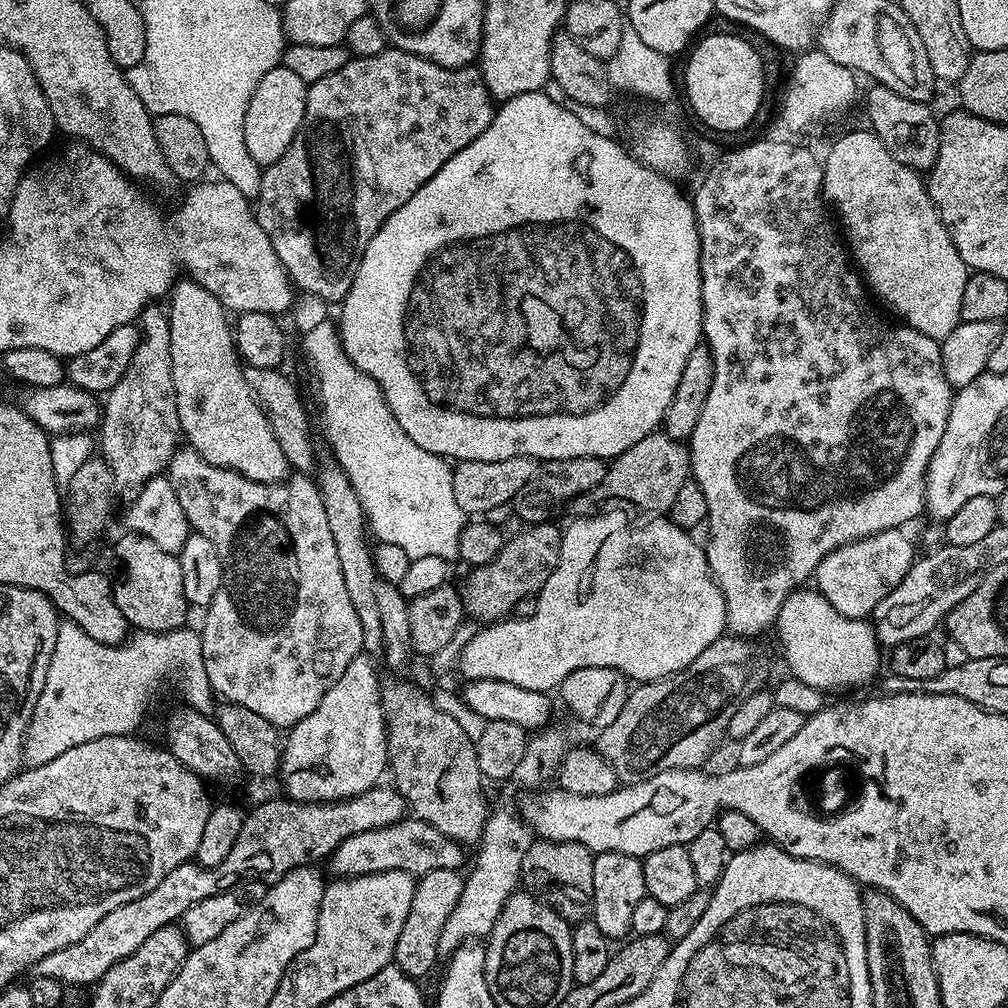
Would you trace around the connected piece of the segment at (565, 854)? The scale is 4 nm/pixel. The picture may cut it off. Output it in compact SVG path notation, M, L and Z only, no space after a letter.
M533 839L530 850L526 850L526 858L522 858L520 878L563 920L579 922L591 917L594 903L594 854L586 846L578 842Z

